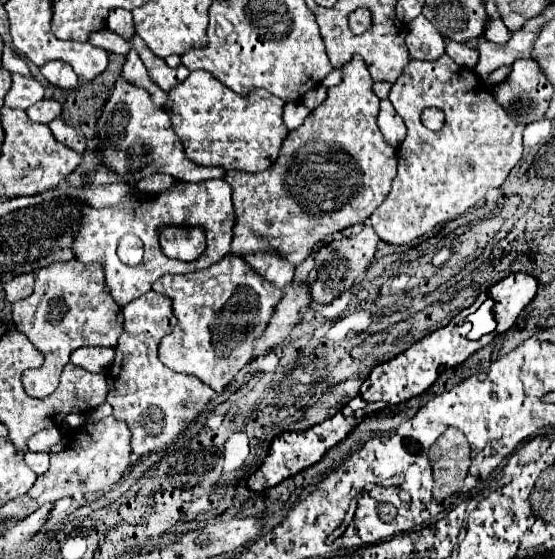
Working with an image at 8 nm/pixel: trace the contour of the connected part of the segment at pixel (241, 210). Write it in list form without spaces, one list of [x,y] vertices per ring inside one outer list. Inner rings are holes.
[[[355,55],[351,59],[351,63],[347,63],[343,67],[343,81],[337,87],[329,89],[329,95],[327,95],[325,103],[321,103],[315,111],[311,111],[311,115],[305,119],[305,123],[301,127],[297,127],[297,129],[293,129],[289,133],[289,139],[285,139],[281,155],[279,155],[277,163],[273,163],[273,167],[269,167],[269,169],[265,169],[261,173],[253,173],[253,175],[249,175],[245,171],[227,171],[225,173],[225,181],[233,189],[233,205],[235,205],[235,215],[237,215],[237,223],[233,227],[233,243],[231,243],[231,253],[233,255],[243,255],[243,253],[249,253],[249,251],[263,251],[265,247],[277,247],[281,251],[281,255],[285,255],[291,263],[301,265],[307,259],[307,255],[317,247],[317,243],[325,241],[329,235],[333,235],[337,231],[343,231],[343,229],[351,227],[351,225],[365,223],[371,217],[371,213],[385,201],[385,197],[391,191],[391,181],[397,175],[397,149],[385,141],[385,137],[381,135],[381,131],[379,131],[379,127],[375,123],[377,111],[379,111],[379,99],[377,99],[377,95],[373,95],[371,87],[373,87],[373,79],[371,79],[363,59]]]

